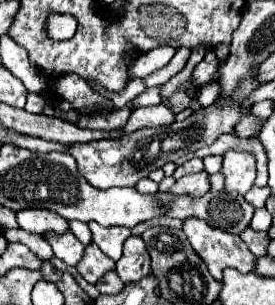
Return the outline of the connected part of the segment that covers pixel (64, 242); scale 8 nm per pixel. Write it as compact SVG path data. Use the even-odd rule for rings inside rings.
M69 231L69 233L63 233L63 235L45 233L43 237L49 241L49 245L51 245L55 257L63 259L67 265L77 265L77 263L79 263L85 245L83 245L71 231Z

